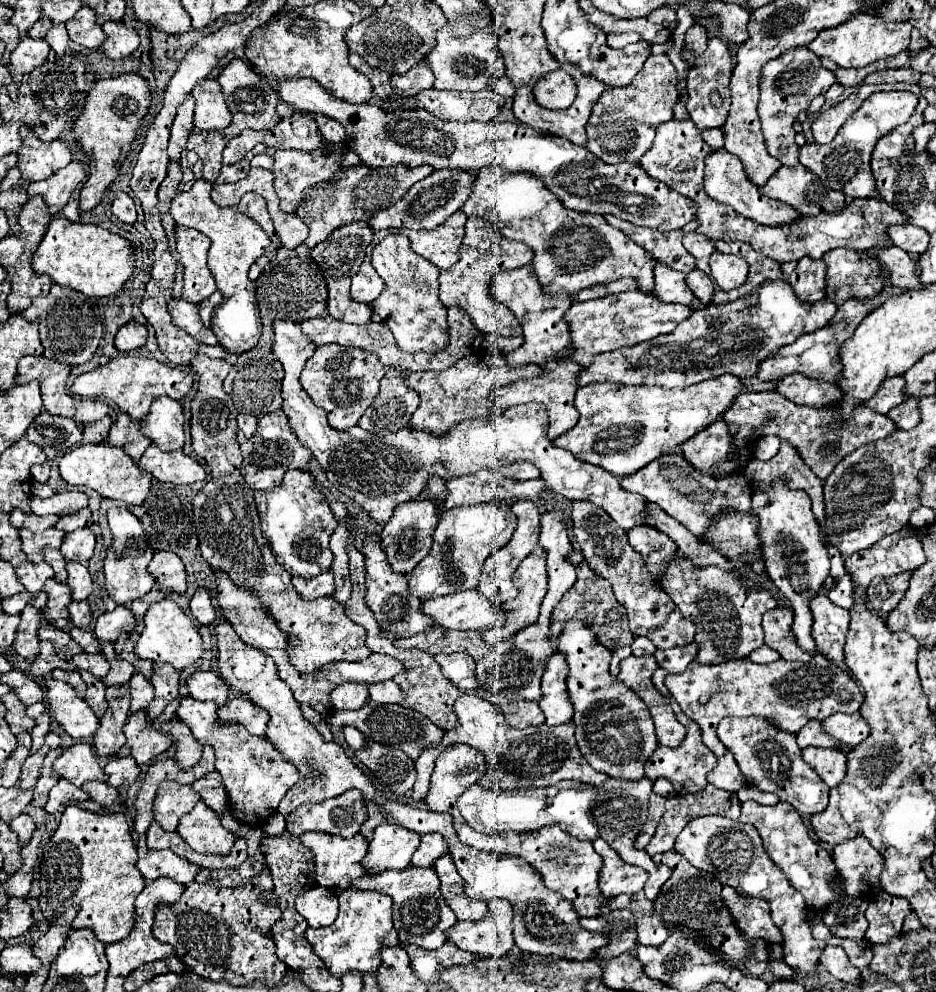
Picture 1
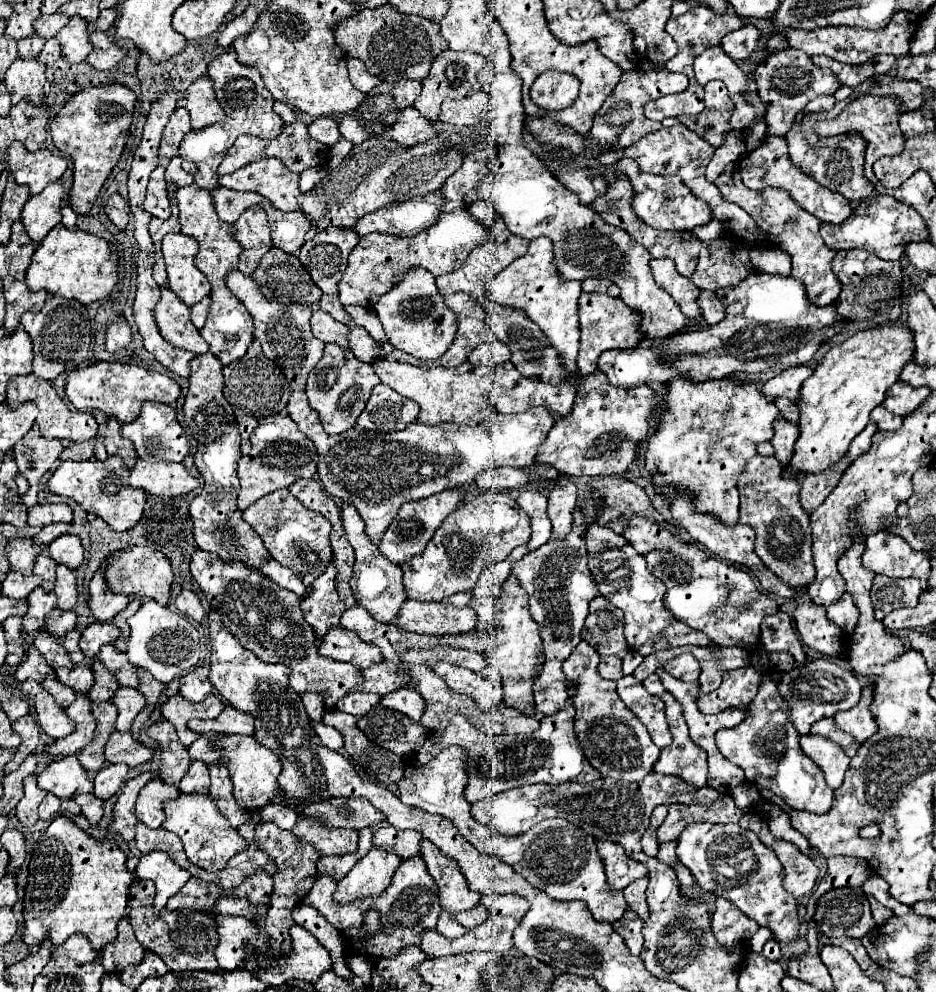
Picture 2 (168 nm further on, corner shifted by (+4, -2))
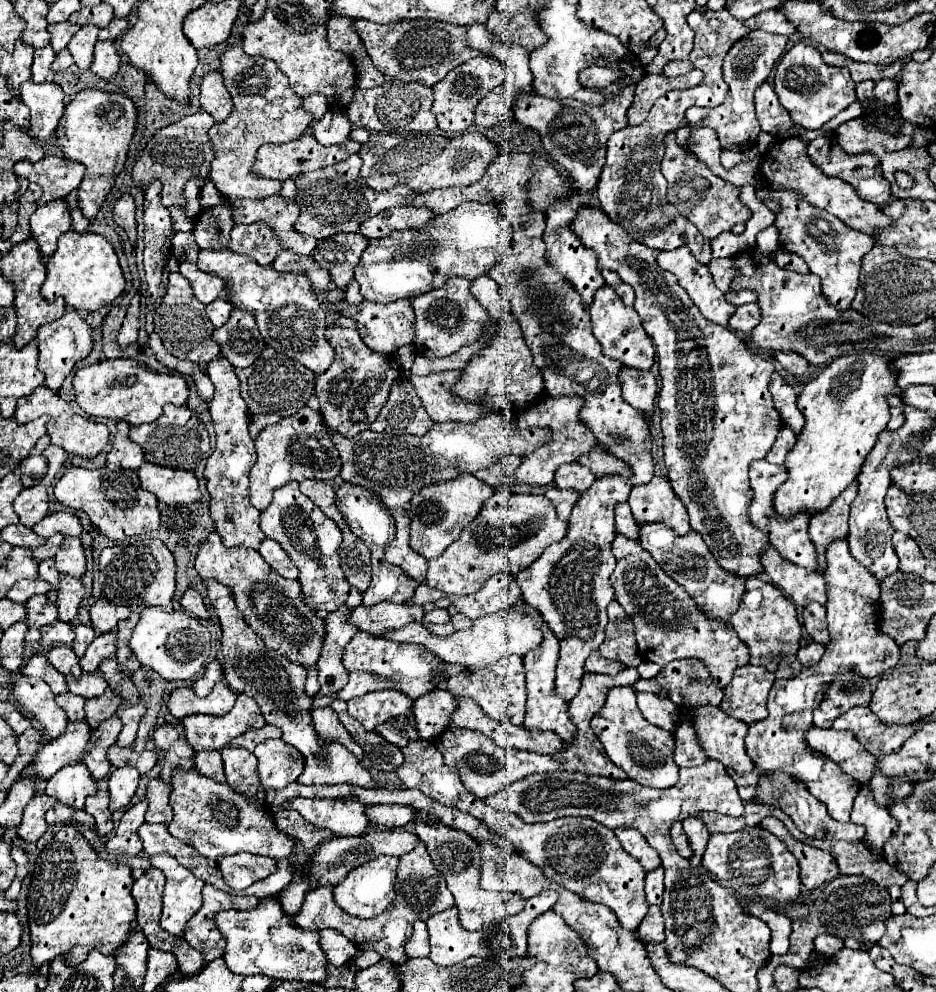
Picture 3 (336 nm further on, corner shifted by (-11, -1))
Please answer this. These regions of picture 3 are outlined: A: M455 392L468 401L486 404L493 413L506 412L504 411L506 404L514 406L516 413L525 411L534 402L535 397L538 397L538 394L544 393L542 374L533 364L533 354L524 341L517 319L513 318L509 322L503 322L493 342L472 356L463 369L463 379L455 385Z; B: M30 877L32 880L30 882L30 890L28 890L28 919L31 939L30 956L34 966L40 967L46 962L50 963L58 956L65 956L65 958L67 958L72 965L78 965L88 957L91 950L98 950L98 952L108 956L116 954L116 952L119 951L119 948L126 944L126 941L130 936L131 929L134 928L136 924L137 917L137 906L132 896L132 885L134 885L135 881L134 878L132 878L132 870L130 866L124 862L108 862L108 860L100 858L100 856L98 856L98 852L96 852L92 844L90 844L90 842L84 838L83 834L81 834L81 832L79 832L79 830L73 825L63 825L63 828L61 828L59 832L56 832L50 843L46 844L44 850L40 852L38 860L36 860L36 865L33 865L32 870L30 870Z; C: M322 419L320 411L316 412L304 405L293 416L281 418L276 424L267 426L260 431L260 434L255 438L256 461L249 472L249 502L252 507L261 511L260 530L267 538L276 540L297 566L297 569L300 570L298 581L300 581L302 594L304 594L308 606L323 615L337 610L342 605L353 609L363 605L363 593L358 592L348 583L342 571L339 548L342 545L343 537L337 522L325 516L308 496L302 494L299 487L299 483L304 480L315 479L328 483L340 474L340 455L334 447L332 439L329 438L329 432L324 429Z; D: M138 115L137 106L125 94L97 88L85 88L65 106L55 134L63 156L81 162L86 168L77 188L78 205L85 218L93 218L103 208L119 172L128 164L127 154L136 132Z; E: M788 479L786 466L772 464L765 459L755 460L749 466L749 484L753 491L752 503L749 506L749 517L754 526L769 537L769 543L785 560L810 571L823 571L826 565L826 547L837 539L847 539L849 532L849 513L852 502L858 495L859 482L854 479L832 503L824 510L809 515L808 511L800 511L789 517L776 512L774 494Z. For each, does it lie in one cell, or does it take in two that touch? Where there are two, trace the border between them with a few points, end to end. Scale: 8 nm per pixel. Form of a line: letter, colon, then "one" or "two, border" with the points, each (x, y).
A: one
B: one
C: two, border (299, 482), (292, 480), (278, 487), (273, 492), (271, 501), (261, 511)
D: one
E: two, border (811, 515), (808, 522), (808, 533), (816, 548), (819, 569)

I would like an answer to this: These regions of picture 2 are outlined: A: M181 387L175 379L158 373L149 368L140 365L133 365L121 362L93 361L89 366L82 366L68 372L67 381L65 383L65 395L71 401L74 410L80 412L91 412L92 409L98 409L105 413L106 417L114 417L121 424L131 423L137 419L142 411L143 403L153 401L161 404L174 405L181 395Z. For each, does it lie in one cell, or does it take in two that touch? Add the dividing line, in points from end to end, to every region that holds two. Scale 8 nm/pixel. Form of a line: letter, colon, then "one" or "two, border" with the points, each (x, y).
A: one

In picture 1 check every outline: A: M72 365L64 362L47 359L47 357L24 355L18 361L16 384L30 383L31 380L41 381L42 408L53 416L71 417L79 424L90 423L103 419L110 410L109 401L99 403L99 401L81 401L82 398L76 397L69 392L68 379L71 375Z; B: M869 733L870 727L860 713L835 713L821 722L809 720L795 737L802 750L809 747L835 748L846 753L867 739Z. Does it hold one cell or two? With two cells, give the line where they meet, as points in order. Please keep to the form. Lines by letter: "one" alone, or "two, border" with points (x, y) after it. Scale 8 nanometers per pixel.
A: one
B: two, border (820, 722), (821, 727), (830, 736), (850, 748)

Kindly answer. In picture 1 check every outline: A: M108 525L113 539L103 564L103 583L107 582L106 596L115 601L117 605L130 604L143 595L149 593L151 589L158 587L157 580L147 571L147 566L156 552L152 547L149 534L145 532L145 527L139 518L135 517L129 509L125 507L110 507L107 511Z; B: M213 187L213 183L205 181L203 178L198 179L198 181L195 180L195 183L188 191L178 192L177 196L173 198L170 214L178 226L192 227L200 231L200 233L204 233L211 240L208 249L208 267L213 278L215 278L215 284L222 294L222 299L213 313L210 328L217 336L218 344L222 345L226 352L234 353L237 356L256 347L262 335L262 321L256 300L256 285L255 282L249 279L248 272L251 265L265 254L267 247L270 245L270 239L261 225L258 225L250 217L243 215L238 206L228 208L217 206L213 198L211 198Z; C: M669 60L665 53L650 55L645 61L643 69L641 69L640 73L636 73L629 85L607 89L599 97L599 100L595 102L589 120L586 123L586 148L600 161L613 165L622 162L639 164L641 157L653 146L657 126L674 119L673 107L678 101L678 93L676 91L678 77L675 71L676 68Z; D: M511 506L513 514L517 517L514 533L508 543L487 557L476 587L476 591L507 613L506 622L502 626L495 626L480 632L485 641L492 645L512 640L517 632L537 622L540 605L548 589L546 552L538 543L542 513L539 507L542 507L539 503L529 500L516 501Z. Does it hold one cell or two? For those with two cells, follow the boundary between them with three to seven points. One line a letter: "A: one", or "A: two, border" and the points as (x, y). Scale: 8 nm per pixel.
A: one
B: one
C: one
D: two, border (537, 541), (512, 573), (511, 582), (517, 590), (516, 596), (499, 605)

